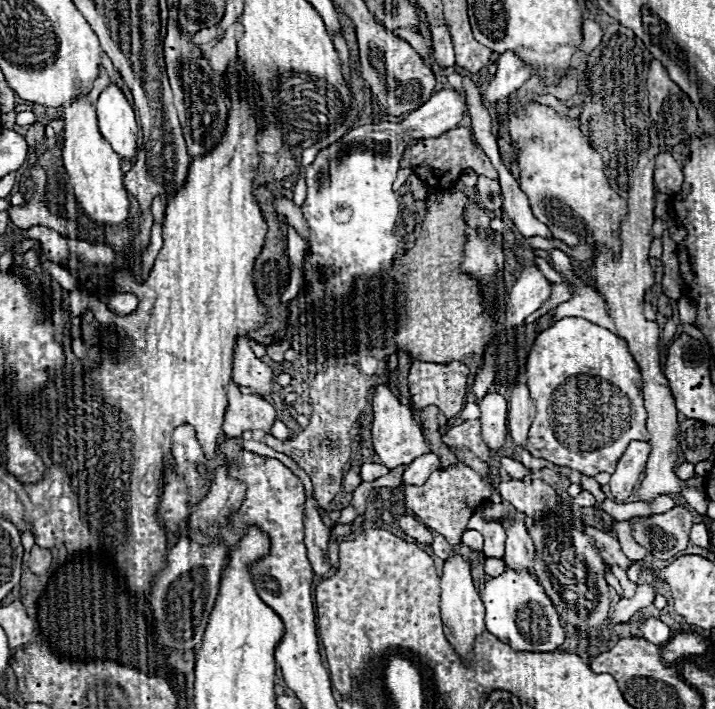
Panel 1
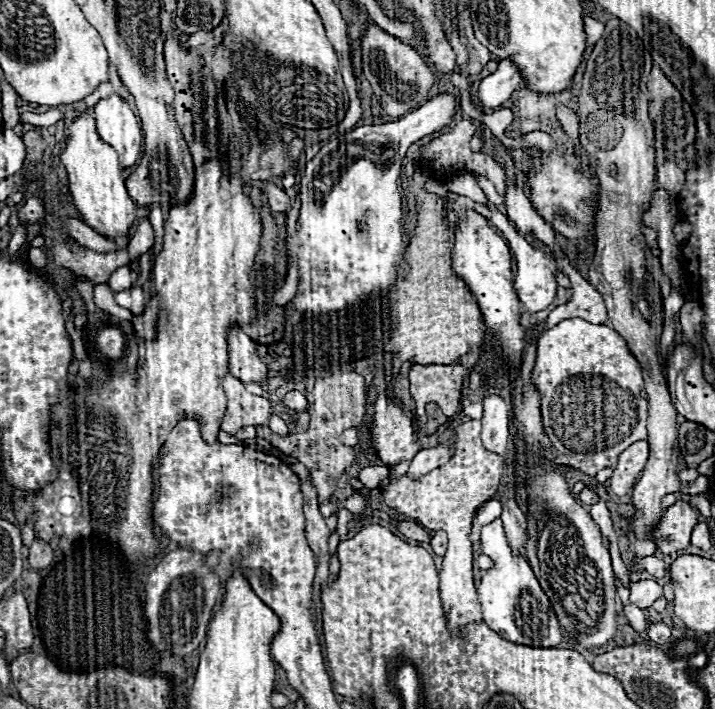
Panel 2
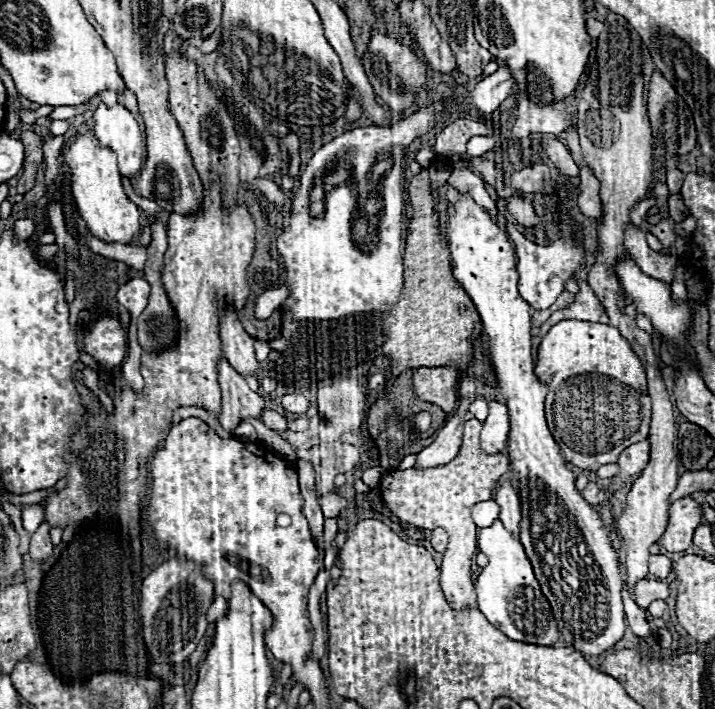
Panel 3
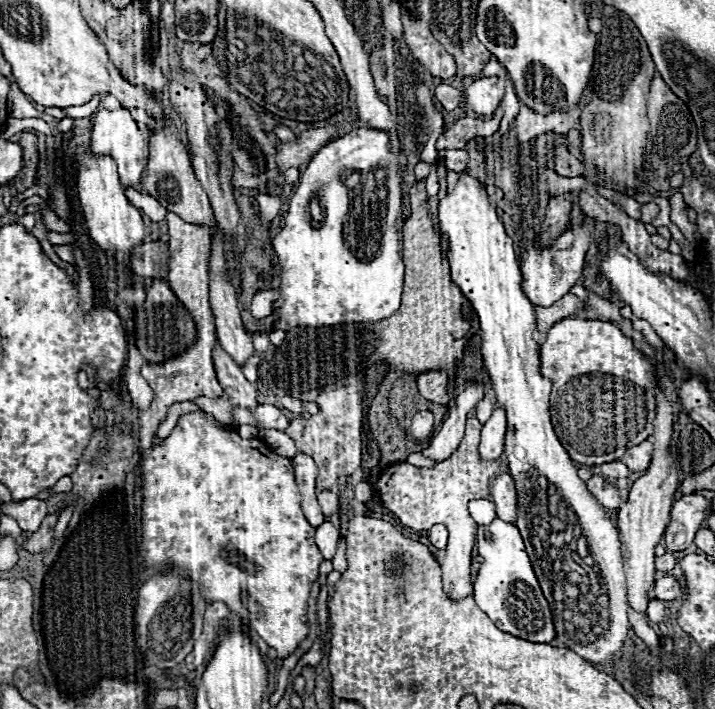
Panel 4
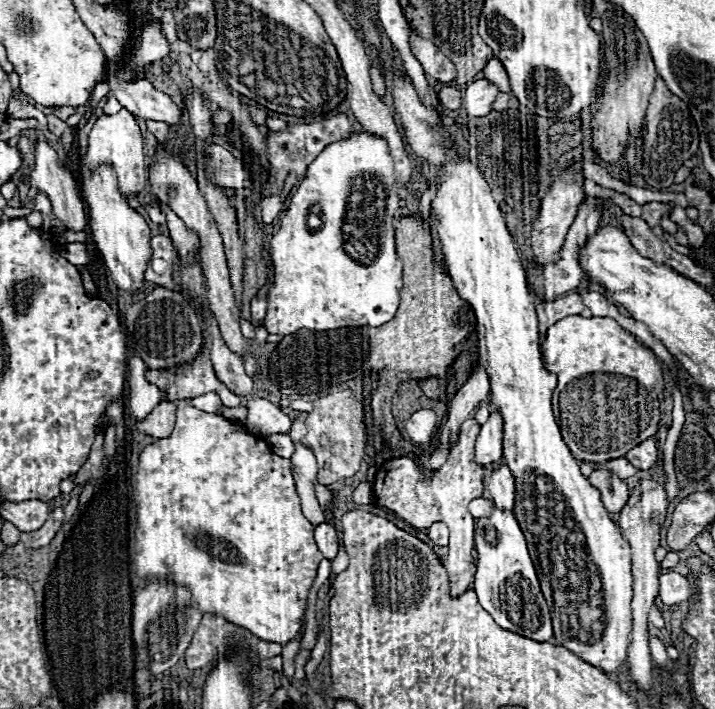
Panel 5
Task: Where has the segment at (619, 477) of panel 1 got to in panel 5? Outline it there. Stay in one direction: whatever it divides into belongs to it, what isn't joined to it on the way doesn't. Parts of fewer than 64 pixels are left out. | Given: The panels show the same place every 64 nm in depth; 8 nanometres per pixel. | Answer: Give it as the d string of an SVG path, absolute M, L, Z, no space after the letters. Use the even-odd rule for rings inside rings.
M646 440L642 444L638 444L636 448L632 448L630 452L626 452L626 460L636 466L638 470L650 470L654 468L654 464L658 462L658 450L654 440Z

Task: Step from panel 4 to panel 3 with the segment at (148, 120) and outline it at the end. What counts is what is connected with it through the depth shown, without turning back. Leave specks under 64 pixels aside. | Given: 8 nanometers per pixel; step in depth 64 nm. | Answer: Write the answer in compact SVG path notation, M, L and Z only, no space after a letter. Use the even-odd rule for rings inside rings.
M125 89L124 91L118 93L117 98L118 102L124 105L132 113L140 115L136 97L131 91Z

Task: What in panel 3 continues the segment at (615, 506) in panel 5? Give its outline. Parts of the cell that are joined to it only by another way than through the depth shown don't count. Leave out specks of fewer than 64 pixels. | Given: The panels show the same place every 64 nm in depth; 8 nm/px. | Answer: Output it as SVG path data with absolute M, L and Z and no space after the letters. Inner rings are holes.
M590 482L590 484L582 490L582 496L584 496L584 500L590 502L590 504L602 504L602 502L608 502L608 496L606 496L594 482Z

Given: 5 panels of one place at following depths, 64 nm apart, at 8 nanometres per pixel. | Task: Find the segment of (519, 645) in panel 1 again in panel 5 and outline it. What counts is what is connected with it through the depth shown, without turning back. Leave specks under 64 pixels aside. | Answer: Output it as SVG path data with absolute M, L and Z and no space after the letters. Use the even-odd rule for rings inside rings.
M492 510L490 518L480 518L474 530L474 548L478 552L478 566L474 574L474 592L480 606L494 618L494 622L524 638L546 642L552 638L550 610L540 592L534 564L528 556L526 540L512 512Z

